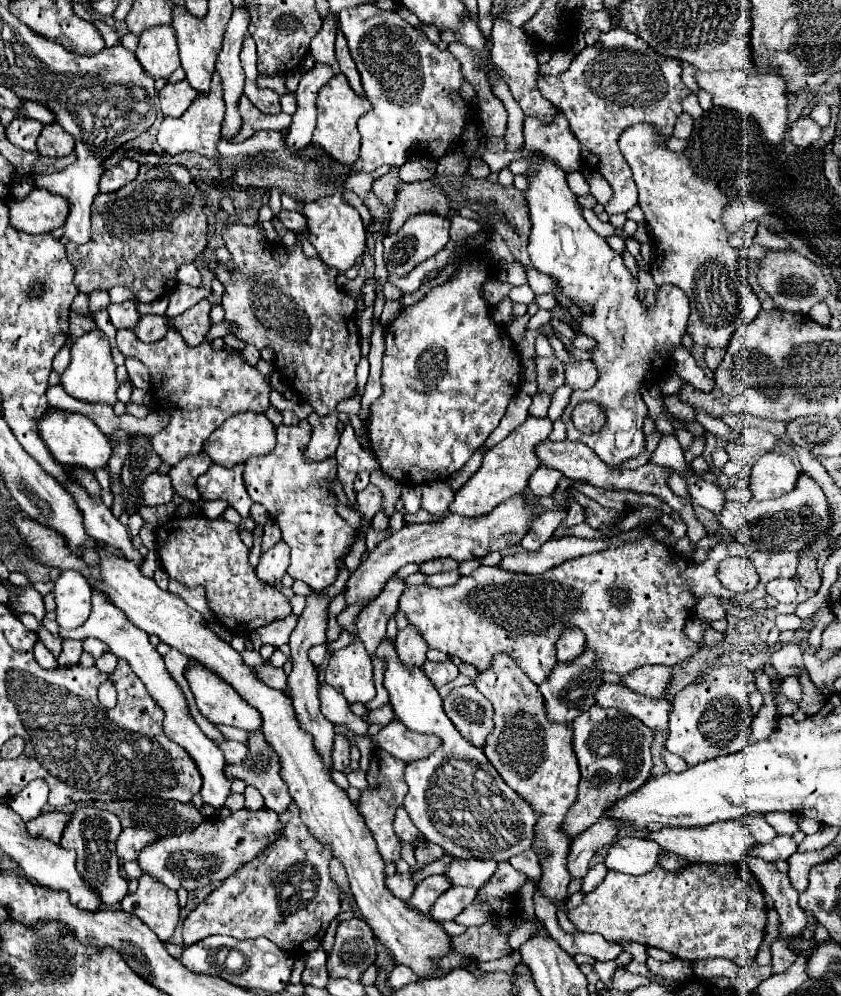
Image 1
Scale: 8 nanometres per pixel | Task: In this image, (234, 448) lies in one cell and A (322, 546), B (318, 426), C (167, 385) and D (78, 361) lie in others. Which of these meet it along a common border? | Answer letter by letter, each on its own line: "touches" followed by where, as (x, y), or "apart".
A: touches (269, 452)
B: apart
C: touches (227, 418)
D: apart

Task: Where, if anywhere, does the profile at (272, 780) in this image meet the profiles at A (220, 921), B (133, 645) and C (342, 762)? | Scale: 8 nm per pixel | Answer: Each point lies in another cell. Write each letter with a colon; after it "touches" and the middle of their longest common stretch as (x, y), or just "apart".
A: touches (287, 808)
B: touches (225, 774)
C: apart

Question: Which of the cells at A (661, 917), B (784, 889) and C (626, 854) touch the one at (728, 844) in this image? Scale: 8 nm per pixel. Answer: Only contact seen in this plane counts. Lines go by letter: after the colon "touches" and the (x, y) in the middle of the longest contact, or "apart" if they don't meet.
A: touches (715, 862)
B: touches (745, 850)
C: touches (656, 843)

